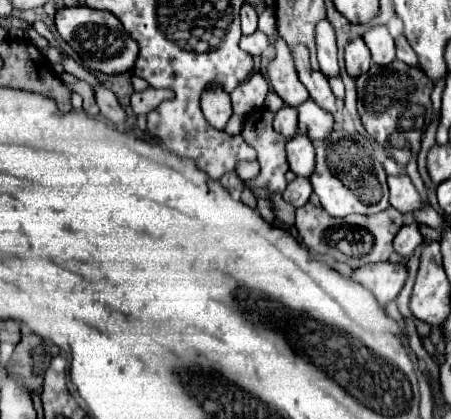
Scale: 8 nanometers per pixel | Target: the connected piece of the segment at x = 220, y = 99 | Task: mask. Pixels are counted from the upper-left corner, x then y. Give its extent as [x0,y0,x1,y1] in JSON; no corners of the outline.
[201,85,233,131]

